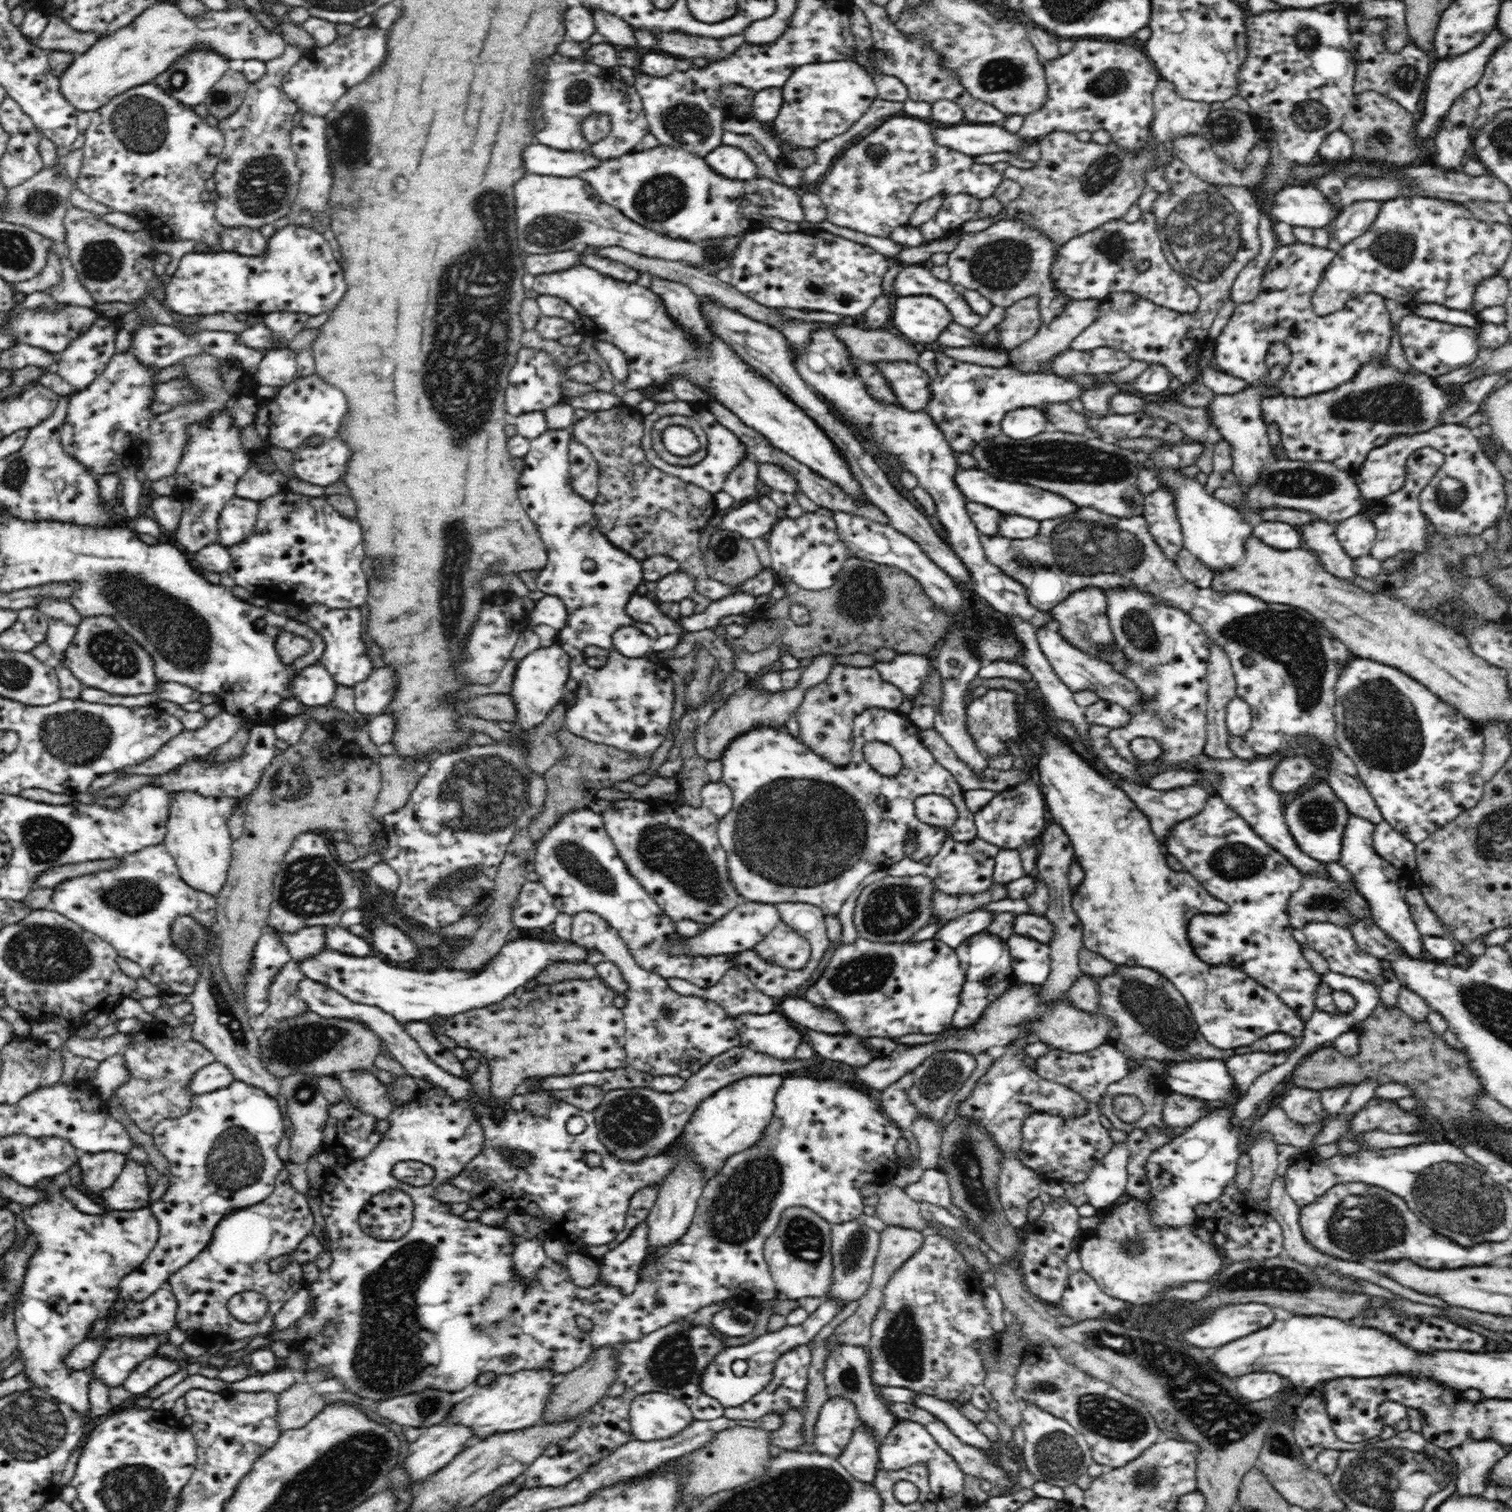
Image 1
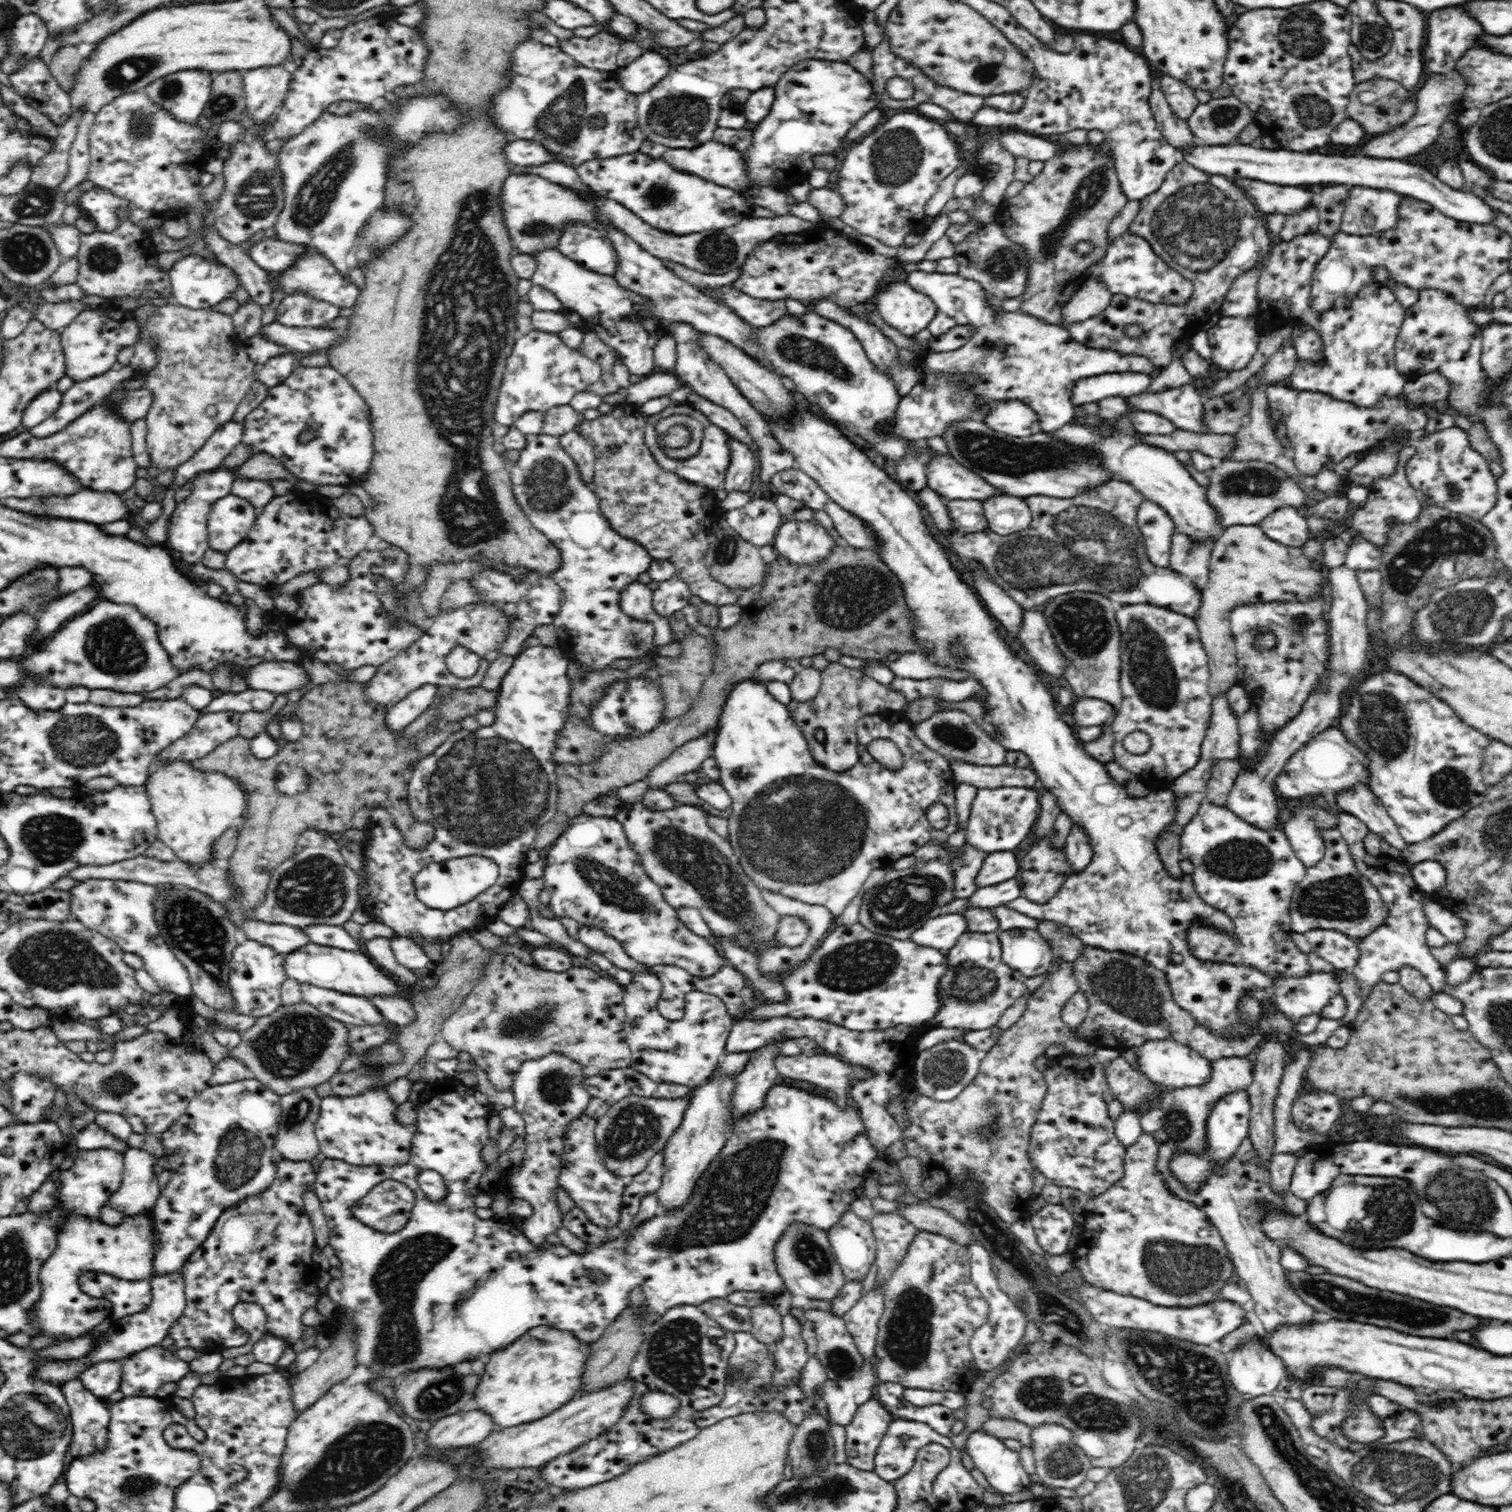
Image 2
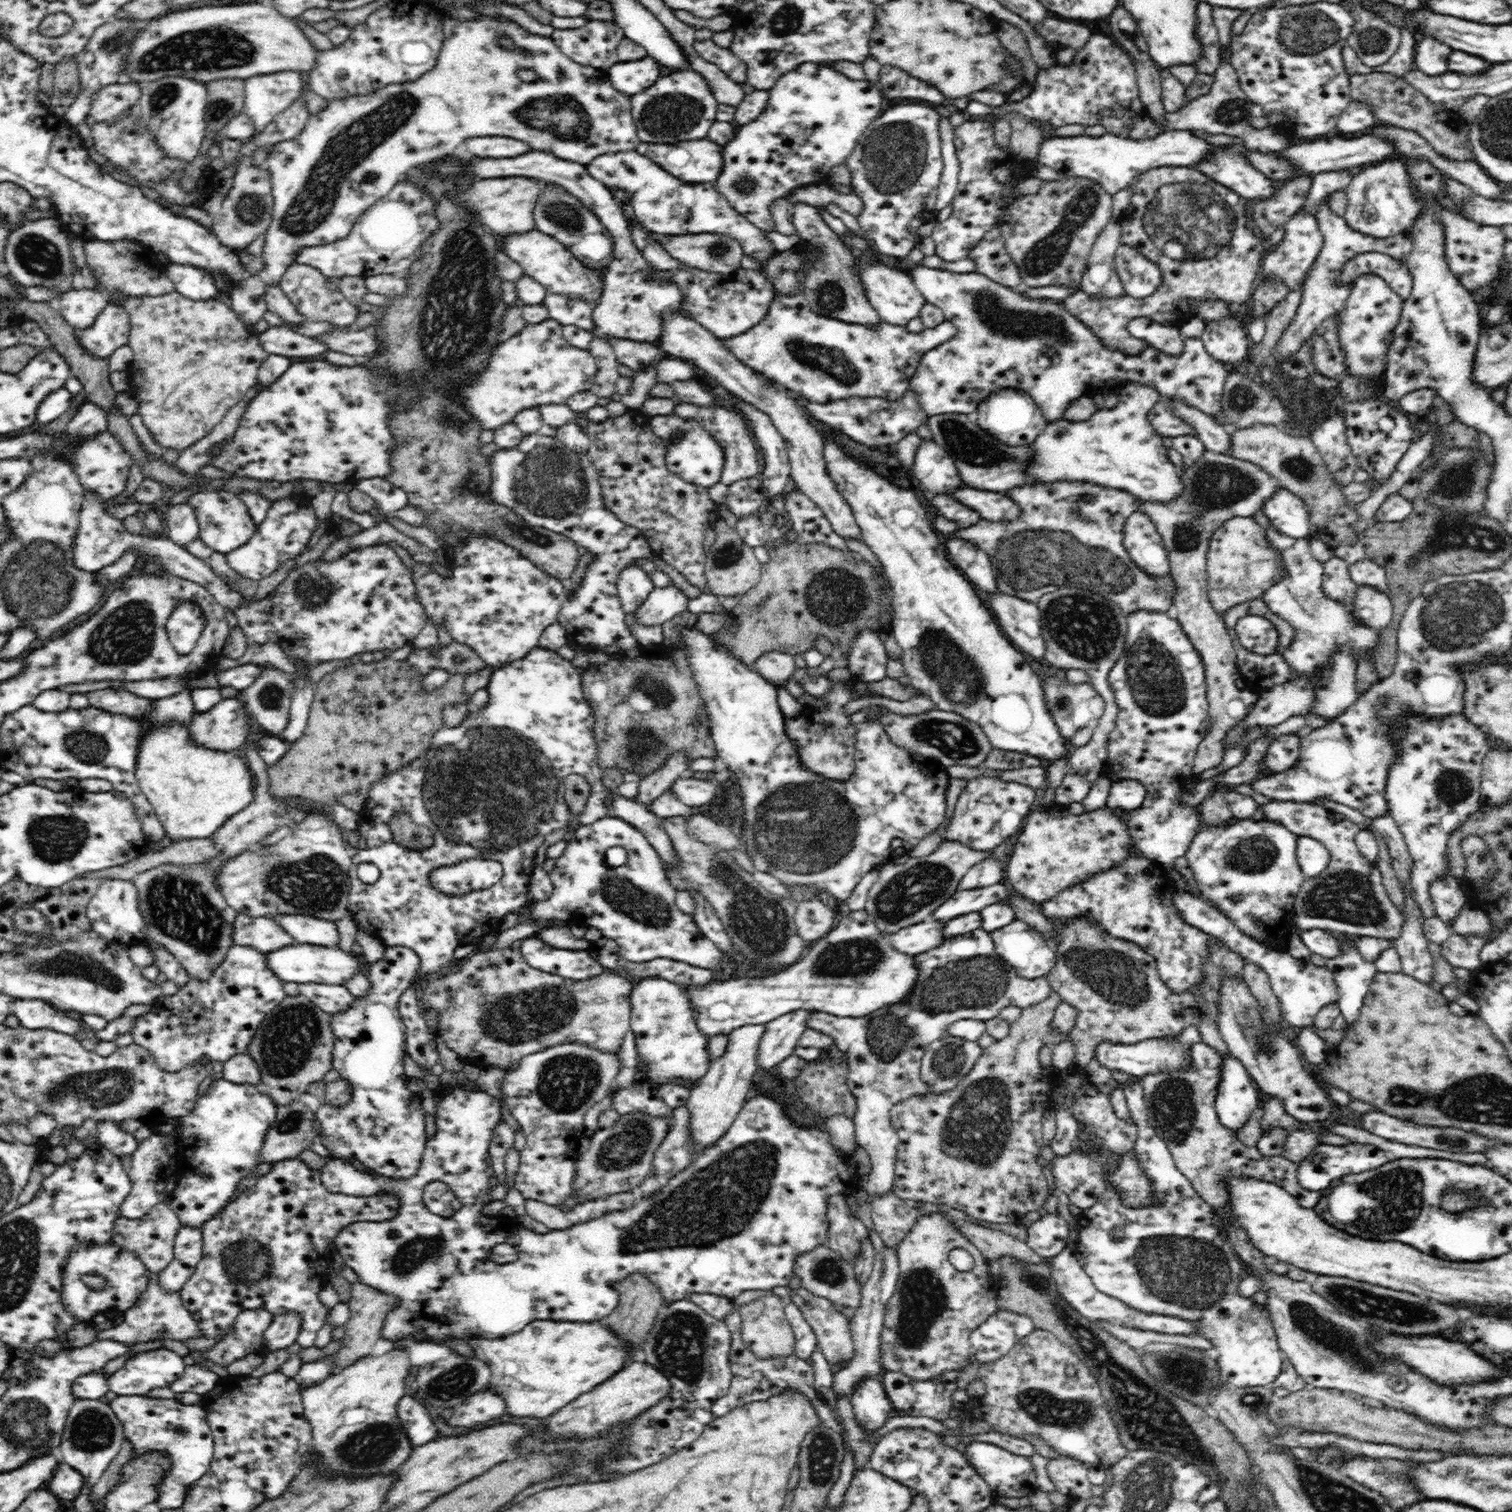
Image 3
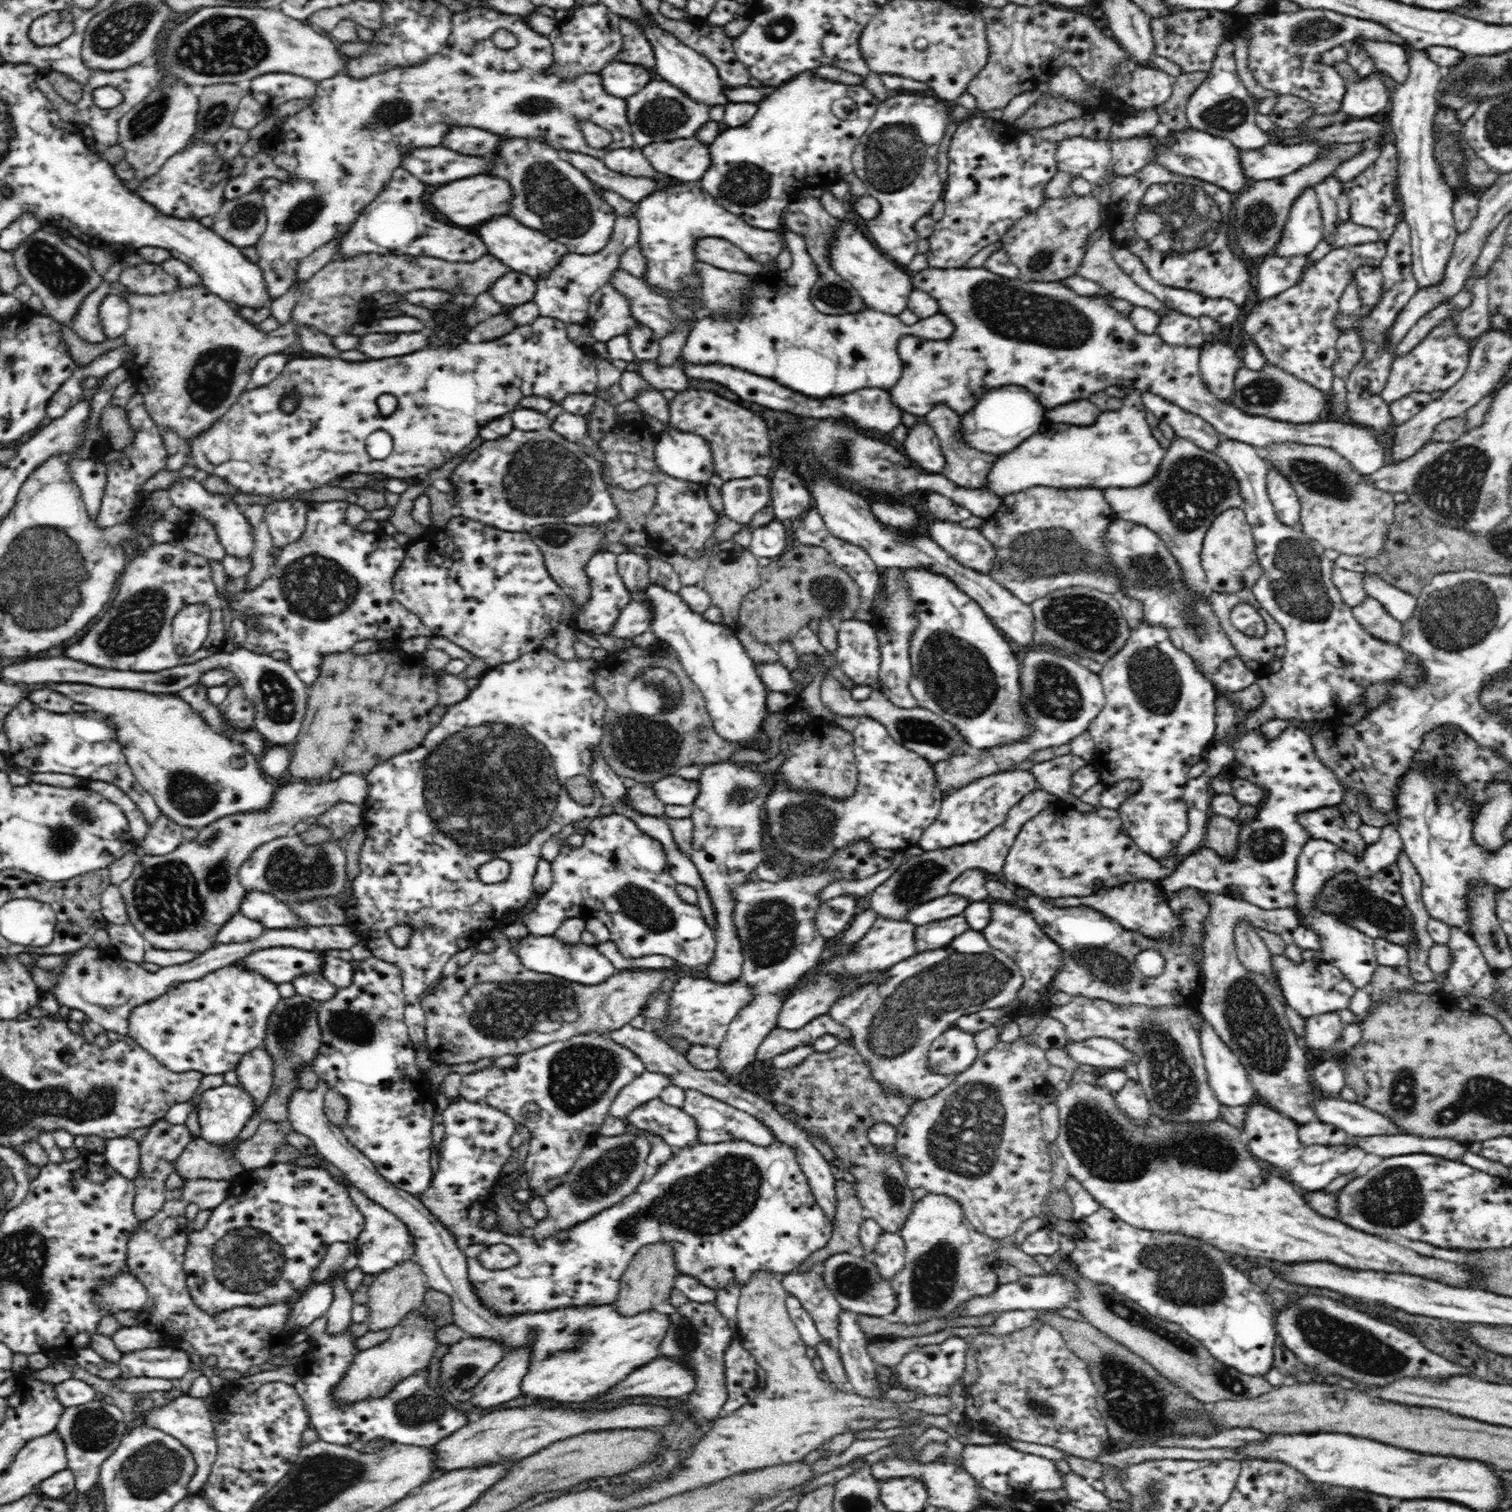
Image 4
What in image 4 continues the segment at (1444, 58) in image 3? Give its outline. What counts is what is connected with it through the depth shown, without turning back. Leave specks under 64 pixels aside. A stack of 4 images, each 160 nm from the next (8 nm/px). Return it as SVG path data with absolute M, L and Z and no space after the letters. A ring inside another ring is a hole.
M1415 49L1408 64L1410 74L1407 81L1393 92L1388 118L1392 132L1396 134L1393 144L1397 150L1398 193L1402 198L1406 225L1410 229L1410 268L1418 285L1416 290L1419 291L1442 282L1459 232L1452 212L1455 191L1443 177L1441 166L1435 157L1432 126L1440 108L1436 94L1443 80L1441 66L1430 58L1425 49ZM1456 308L1454 314L1438 322L1412 350L1406 350L1402 356L1396 357L1388 382L1381 392L1386 402L1396 402L1413 392L1444 392L1462 378L1469 363L1472 342L1466 340L1457 329L1457 316L1460 311L1460 308Z

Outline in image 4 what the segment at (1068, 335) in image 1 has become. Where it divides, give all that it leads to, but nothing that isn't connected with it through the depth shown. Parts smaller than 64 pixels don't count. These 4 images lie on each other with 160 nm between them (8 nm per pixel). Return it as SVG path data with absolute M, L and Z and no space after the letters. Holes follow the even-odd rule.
M1102 226L1102 234L1100 234L1100 238L1095 240L1095 242L1088 247L1086 255L1081 260L1081 265L1078 267L1078 274L1080 274L1082 278L1098 284L1099 288L1102 288L1107 294L1126 300L1130 302L1130 304L1133 304L1134 307L1148 308L1151 311L1158 313L1160 316L1167 315L1169 309L1166 307L1166 304L1161 300L1158 300L1153 294L1150 294L1150 292L1144 291L1144 289L1136 285L1130 278L1130 275L1126 275L1116 262L1114 262L1112 252L1118 247L1119 245L1111 231L1105 226Z

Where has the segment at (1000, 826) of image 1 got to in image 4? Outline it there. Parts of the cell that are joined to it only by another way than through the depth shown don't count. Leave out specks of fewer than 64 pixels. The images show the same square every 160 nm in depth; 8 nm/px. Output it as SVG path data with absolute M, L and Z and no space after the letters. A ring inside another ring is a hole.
M1027 770L1002 771L976 778L943 799L938 818L922 833L919 846L930 851L974 842L1001 825L1009 810L1034 789L1038 789L1038 783Z

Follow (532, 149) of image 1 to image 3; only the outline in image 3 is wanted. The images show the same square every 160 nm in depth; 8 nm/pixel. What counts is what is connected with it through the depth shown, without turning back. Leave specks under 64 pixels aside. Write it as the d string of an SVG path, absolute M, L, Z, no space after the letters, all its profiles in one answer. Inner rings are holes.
M483 136L470 138L464 142L465 154L470 152L481 158L506 158L515 157L532 150L531 146L524 141L516 140L510 137Z

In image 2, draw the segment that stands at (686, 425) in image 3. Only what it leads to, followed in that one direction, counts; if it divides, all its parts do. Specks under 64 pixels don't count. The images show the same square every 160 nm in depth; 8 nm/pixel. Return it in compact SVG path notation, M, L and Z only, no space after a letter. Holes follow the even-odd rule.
M678 404L678 405L670 405L664 408L662 412L658 412L653 415L648 415L646 418L645 424L645 444L648 446L651 451L651 455L654 458L654 461L667 472L672 474L676 474L679 478L682 478L684 481L705 487L710 490L717 490L722 488L725 484L725 476L727 475L728 468L731 462L731 440L729 434L722 430L719 426L716 426L702 411L696 410L690 404ZM671 414L687 414L692 418L698 420L703 426L703 439L702 446L696 456L692 456L692 458L688 458L688 460L672 460L672 458L667 458L664 455L664 452L660 450L658 446L658 442L656 442L656 433L654 431L654 425L658 420L662 420L662 418L666 418L666 416L670 416Z

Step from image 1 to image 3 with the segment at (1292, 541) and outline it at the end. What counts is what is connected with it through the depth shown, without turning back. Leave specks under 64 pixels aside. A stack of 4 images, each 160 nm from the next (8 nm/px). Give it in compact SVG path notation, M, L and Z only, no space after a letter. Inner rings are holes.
M1284 489L1267 502L1263 514L1274 531L1294 539L1309 538L1310 507L1303 499Z

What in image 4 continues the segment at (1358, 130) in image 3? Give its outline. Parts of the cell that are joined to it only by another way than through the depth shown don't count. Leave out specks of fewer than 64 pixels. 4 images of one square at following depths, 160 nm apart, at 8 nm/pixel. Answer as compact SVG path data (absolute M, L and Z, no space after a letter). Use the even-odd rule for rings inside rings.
M1372 73L1359 83L1347 83L1347 91L1341 103L1341 111L1348 120L1372 119L1390 107L1388 89L1382 83L1380 73Z

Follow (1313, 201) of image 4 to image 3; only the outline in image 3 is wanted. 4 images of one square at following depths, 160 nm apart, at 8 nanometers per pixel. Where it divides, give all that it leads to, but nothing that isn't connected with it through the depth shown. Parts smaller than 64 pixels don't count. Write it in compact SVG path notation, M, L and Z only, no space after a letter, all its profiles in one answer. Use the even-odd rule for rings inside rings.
M1302 211L1296 213L1283 227L1285 228L1284 242L1275 245L1275 248L1269 250L1262 258L1259 282L1261 287L1270 288L1272 281L1280 281L1286 285L1288 292L1302 290L1306 276L1324 246L1323 234L1319 229L1317 218Z

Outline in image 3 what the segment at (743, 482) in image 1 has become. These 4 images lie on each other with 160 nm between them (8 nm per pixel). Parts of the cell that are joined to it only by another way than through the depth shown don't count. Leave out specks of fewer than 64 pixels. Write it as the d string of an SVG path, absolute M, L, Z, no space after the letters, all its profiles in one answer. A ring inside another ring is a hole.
M686 403L675 406L673 412L682 418L698 419L720 444L726 456L721 476L722 483L731 486L734 482L758 476L758 472L762 468L760 468L760 456L758 456L757 445L755 444L752 432L748 428L748 424L746 424L744 417L740 413L737 414L736 411L726 410L720 404L712 405L711 407L700 407Z

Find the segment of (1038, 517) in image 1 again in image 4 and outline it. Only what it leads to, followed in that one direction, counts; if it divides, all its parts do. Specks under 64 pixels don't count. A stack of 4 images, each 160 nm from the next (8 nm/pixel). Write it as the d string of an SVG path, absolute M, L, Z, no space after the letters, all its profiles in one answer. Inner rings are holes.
M924 422L908 428L904 442L906 456L914 463L921 472L926 474L944 474L946 458L936 436L930 425Z

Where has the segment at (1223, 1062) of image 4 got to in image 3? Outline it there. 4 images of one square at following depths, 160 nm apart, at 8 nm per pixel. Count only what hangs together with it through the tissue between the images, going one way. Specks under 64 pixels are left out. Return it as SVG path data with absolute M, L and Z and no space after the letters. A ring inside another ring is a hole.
M1224 1057L1222 1064L1221 1081L1218 1083L1217 1097L1215 1100L1218 1121L1222 1126L1230 1129L1237 1136L1237 1130L1242 1128L1250 1115L1258 1108L1258 1092L1259 1088L1250 1073L1236 1058Z

